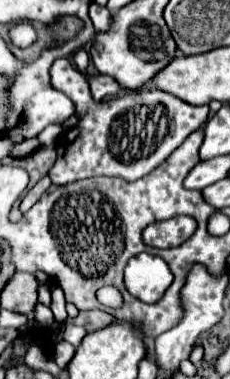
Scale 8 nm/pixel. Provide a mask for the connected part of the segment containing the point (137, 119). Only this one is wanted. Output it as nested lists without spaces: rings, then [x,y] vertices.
[[[56,59],[52,63],[50,83],[76,103],[76,113],[80,115],[80,123],[62,133],[62,141],[56,147],[58,159],[48,173],[54,185],[66,185],[98,175],[122,177],[128,181],[142,179],[142,175],[148,175],[164,163],[192,131],[202,127],[210,113],[208,105],[194,107],[160,89],[134,91],[96,103],[90,95],[86,75],[76,71],[68,59]]]

